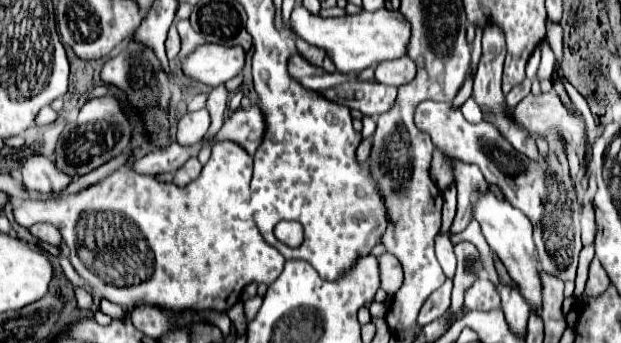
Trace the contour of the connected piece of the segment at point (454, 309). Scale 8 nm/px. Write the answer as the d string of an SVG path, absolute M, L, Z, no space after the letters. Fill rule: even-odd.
M459 242L455 246L455 256L457 256L457 274L455 274L455 280L453 280L451 306L443 316L447 324L451 324L455 320L455 314L463 310L465 292L473 286L473 282L479 278L479 270L483 268L481 254L471 242Z

